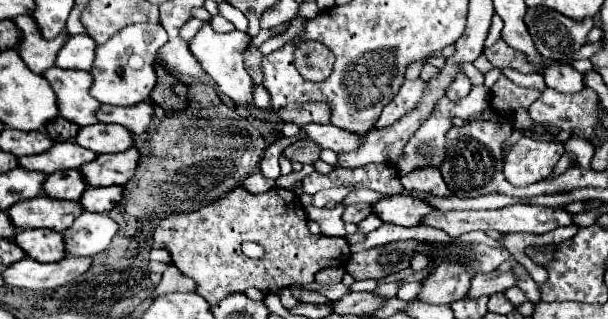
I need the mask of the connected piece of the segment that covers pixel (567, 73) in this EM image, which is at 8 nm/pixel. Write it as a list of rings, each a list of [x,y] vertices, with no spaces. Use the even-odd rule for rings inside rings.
[[[557,64],[557,68],[549,68],[549,72],[545,72],[543,78],[549,88],[561,94],[573,94],[583,88],[583,74],[573,70],[571,66]]]

